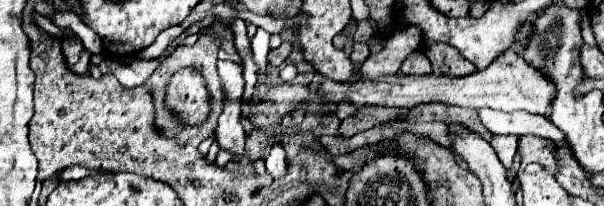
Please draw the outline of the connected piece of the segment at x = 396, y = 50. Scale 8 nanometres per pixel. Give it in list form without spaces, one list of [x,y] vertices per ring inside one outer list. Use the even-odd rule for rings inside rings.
[[[417,27],[405,29],[405,31],[395,31],[383,45],[383,49],[375,55],[369,55],[367,61],[361,65],[361,73],[363,77],[375,79],[381,75],[393,75],[399,73],[401,63],[405,61],[405,57],[409,53],[413,53],[415,49],[419,49],[419,31]]]

